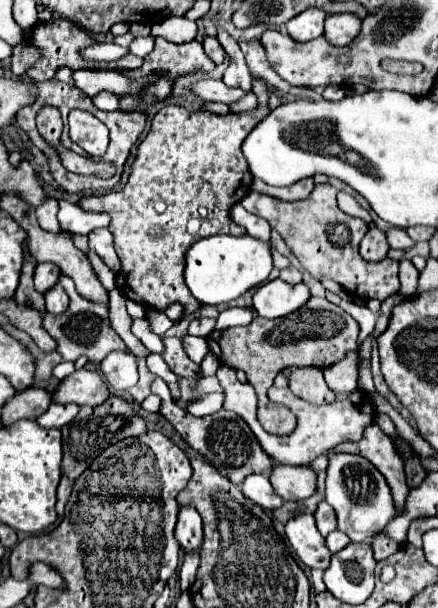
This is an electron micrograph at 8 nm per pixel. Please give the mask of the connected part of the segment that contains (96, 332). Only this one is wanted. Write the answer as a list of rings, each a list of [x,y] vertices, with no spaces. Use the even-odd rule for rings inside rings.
[[[61,276],[59,280],[63,282],[63,286],[65,286],[65,290],[67,290],[67,294],[71,298],[71,304],[69,304],[69,308],[63,314],[59,314],[59,316],[45,314],[45,318],[43,318],[45,330],[55,338],[57,348],[51,354],[43,354],[39,348],[31,348],[31,352],[35,352],[35,356],[37,356],[37,382],[47,382],[51,378],[51,370],[59,362],[65,362],[65,360],[75,362],[81,354],[89,356],[91,362],[101,362],[109,352],[127,348],[123,344],[123,340],[119,338],[119,334],[115,334],[115,330],[109,326],[107,308],[95,308],[93,302],[87,302],[87,298],[83,298],[75,290],[75,284],[71,282],[71,278]]]

